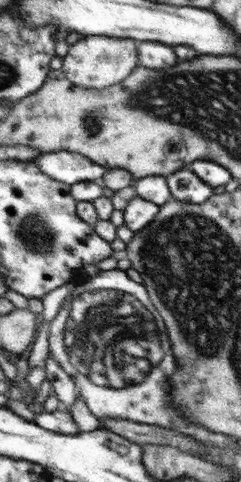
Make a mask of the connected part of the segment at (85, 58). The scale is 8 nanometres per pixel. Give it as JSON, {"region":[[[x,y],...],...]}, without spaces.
{"region":[[[87,35],[71,45],[69,53],[63,58],[61,69],[74,85],[89,89],[105,89],[125,81],[140,65],[139,45],[140,42],[134,39]]]}

